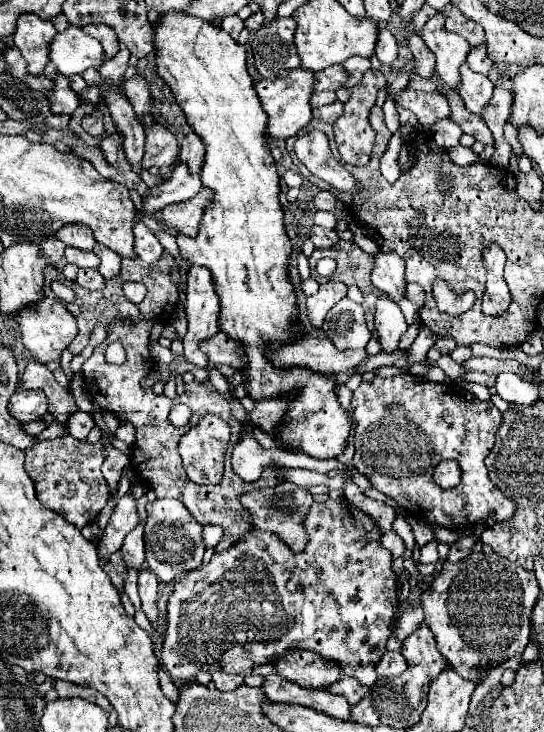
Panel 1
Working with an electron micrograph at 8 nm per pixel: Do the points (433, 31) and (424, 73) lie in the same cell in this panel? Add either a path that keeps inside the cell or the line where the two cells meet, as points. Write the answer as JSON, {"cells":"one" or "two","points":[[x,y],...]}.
{"cells":"two","points":[[418,32],[419,37],[423,39],[423,41],[427,44],[427,47],[434,53],[434,58],[436,60],[435,77]]}

